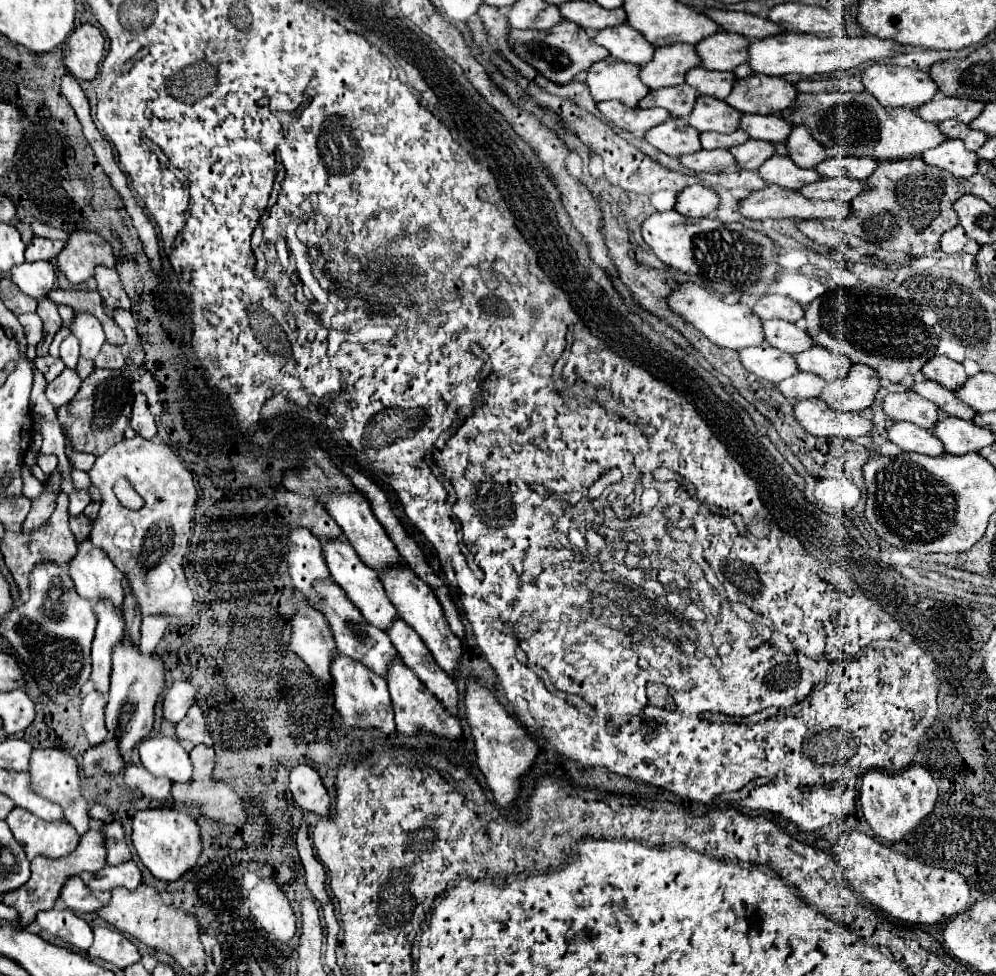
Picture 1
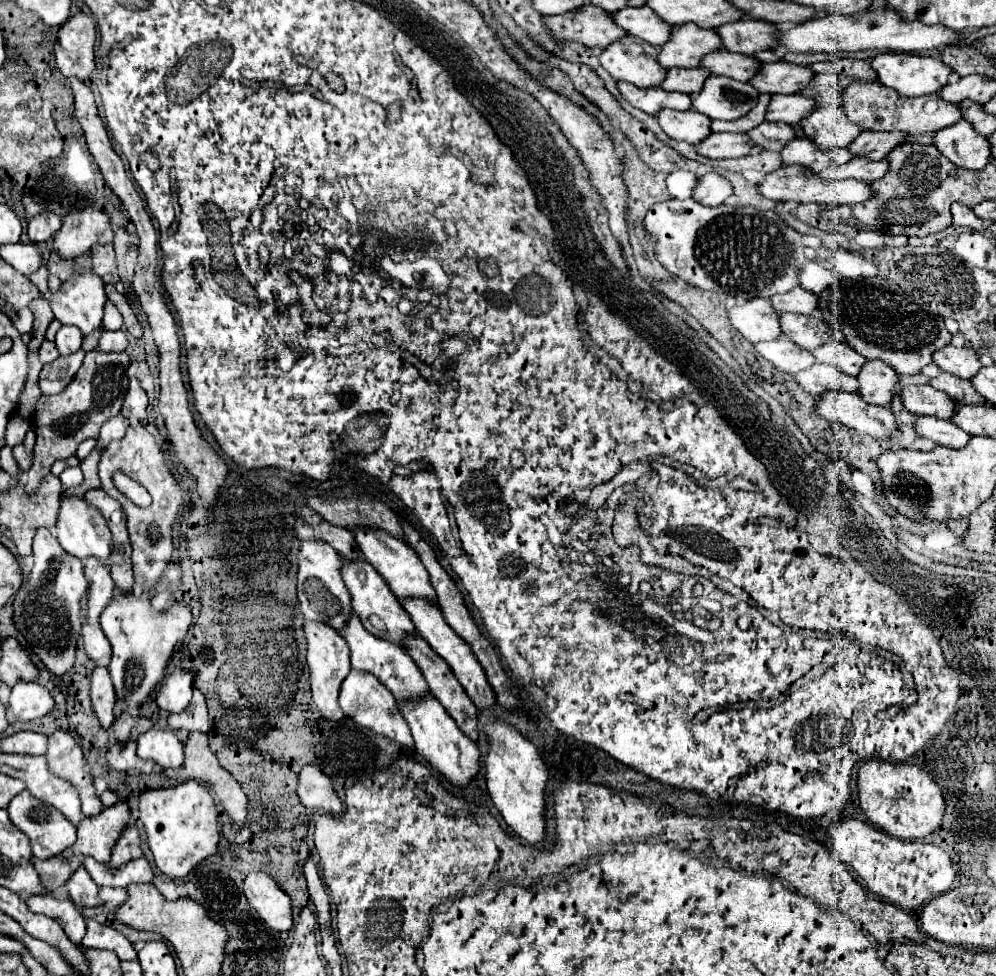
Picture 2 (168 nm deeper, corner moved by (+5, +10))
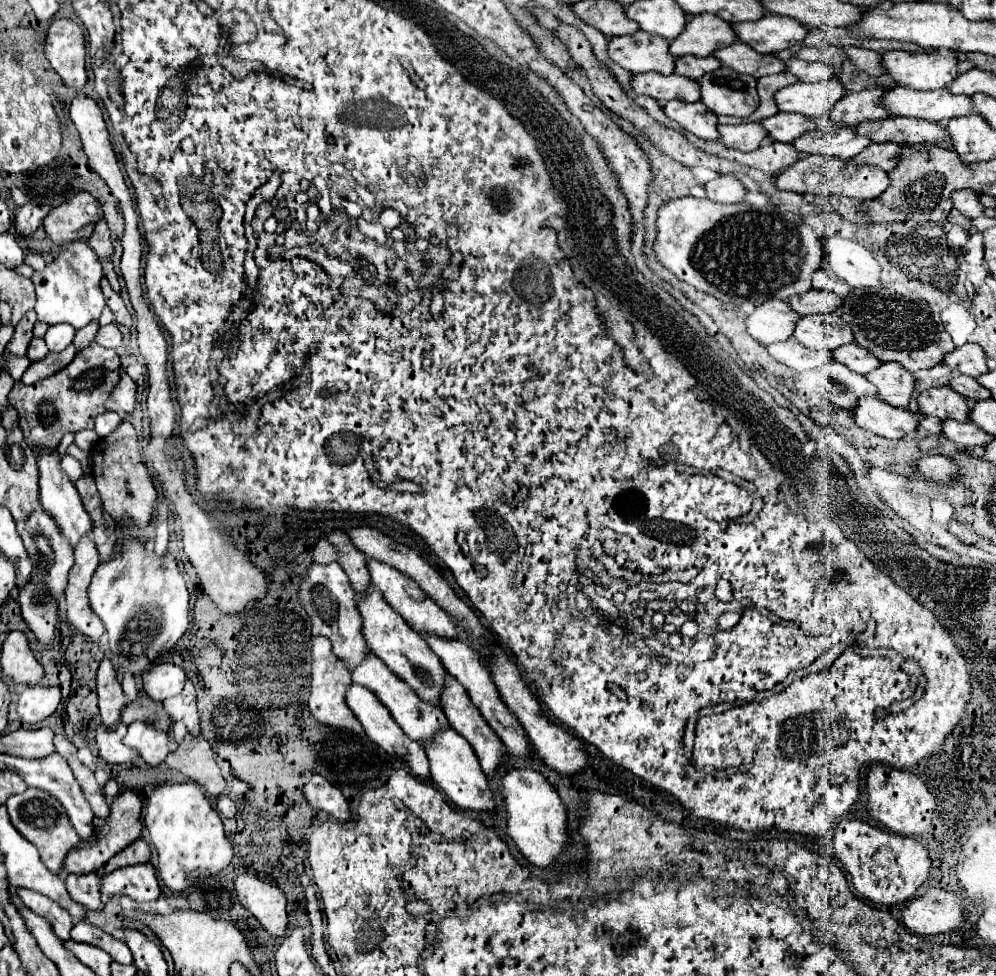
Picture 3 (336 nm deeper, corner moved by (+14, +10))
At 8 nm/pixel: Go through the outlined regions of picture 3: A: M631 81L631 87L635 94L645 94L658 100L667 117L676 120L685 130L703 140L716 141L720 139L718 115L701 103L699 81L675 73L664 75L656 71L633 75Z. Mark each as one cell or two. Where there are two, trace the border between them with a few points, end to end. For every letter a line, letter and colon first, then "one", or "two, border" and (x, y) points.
A: two, border (700, 101), (684, 101), (675, 98), (670, 99), (663, 107)

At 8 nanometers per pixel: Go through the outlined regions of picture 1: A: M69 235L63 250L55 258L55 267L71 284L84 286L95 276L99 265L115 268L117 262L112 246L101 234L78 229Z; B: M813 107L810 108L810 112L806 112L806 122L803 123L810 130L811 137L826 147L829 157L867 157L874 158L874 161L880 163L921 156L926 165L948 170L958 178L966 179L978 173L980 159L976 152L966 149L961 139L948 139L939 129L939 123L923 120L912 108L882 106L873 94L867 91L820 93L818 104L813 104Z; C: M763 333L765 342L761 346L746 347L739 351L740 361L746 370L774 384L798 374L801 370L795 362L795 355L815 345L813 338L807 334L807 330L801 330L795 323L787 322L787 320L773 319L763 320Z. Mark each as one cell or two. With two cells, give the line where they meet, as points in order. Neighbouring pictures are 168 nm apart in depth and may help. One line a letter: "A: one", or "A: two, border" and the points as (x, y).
A: one
B: two, border (949, 139), (926, 149), (921, 155)
C: two, border (765, 341), (780, 349), (794, 355)

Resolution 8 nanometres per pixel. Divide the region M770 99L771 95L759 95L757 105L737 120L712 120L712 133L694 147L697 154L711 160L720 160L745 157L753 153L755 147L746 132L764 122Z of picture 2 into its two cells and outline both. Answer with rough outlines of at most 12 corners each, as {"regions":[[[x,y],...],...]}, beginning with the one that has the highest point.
{"regions":[[[759,95],[750,112],[711,121],[712,133],[746,133],[764,122],[771,95]],[[711,133],[694,148],[711,160],[755,150],[747,133]]]}

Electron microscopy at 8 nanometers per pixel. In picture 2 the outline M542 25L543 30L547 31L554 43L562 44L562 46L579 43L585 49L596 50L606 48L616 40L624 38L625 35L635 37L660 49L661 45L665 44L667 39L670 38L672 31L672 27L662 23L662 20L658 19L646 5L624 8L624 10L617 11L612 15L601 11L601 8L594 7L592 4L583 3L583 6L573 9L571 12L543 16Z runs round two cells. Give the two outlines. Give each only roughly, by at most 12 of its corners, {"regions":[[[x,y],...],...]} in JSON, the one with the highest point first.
{"regions":[[[589,3],[543,16],[554,43],[602,50],[626,35]],[[646,5],[613,13],[626,35],[657,49],[670,38],[672,27]]]}

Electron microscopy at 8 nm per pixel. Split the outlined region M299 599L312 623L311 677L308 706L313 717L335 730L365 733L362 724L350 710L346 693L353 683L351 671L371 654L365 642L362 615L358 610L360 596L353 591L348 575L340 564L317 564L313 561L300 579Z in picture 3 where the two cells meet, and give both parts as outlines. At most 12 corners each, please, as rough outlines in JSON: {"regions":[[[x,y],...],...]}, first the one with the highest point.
{"regions":[[[313,561],[298,595],[312,635],[354,670],[371,654],[360,596],[340,564]],[[328,638],[311,644],[310,713],[335,730],[365,733],[346,702],[351,671]]]}

